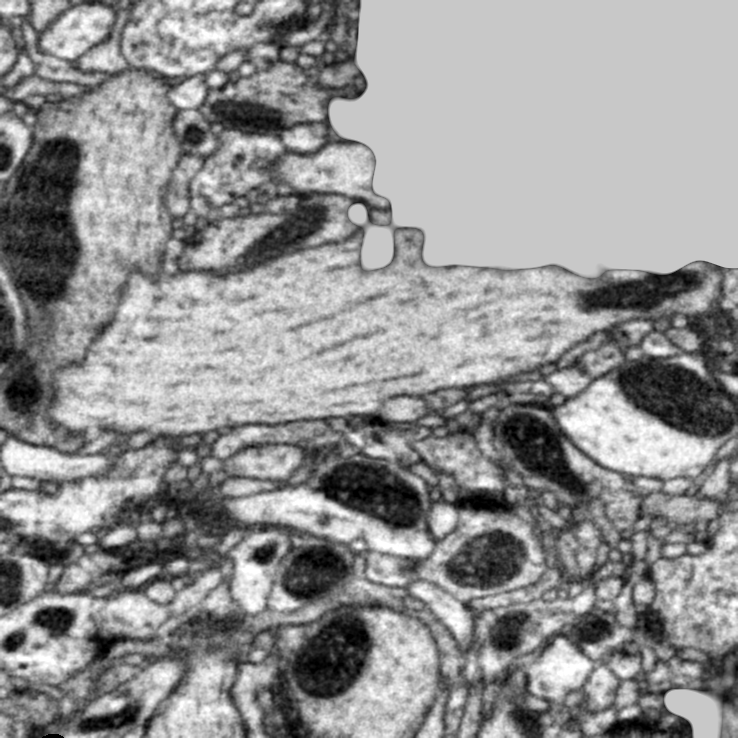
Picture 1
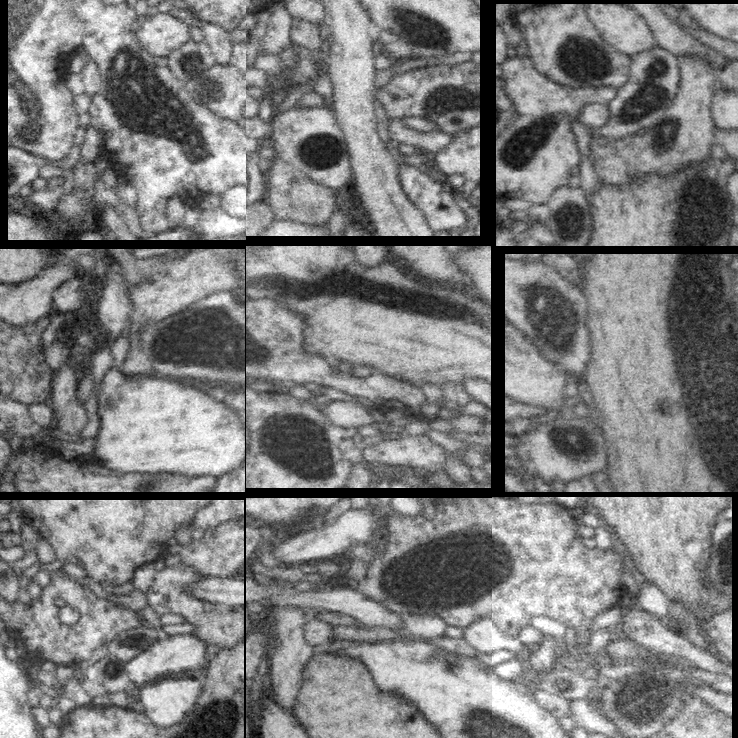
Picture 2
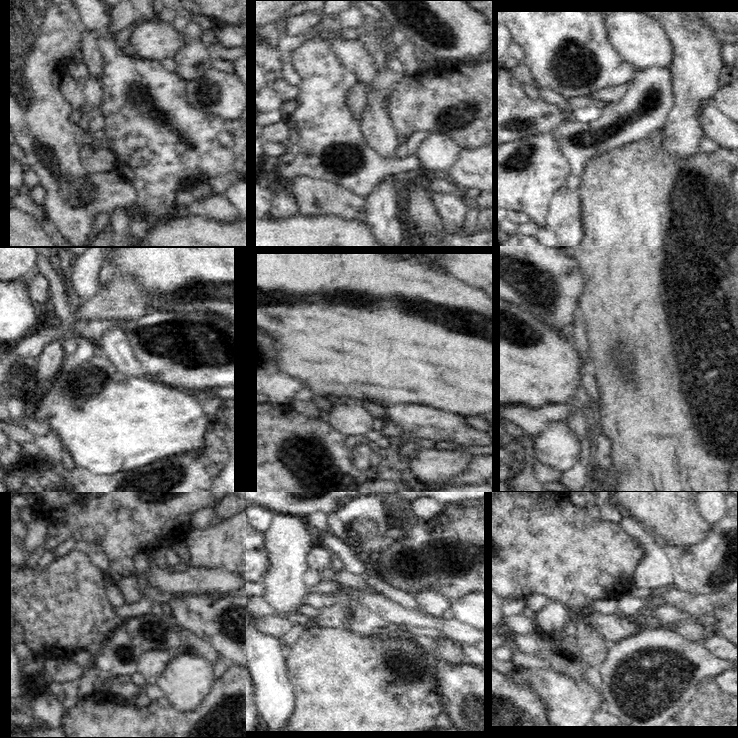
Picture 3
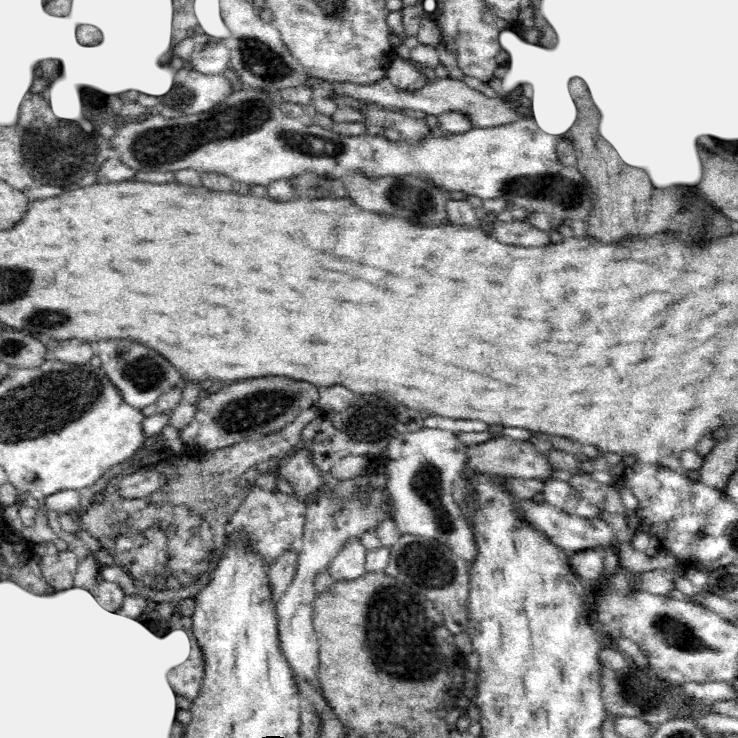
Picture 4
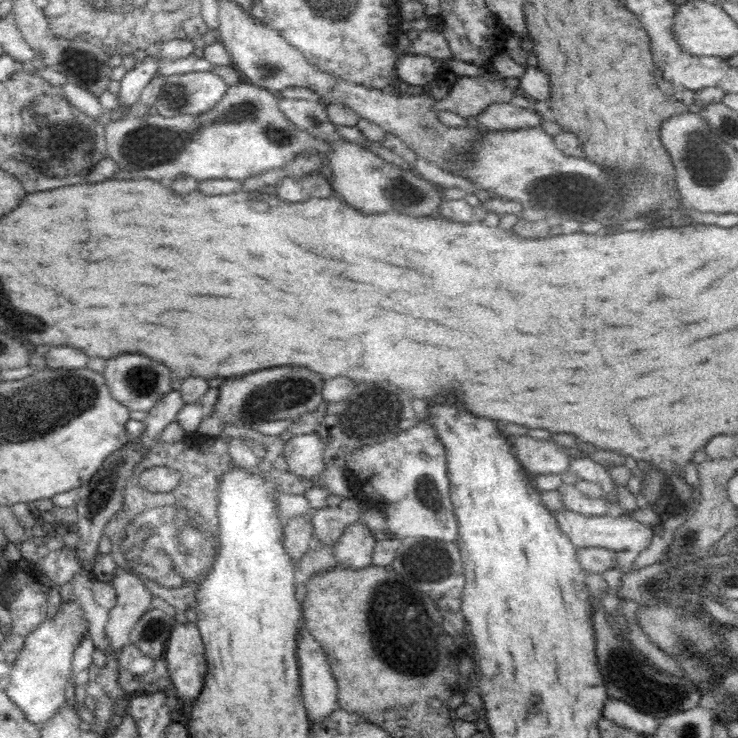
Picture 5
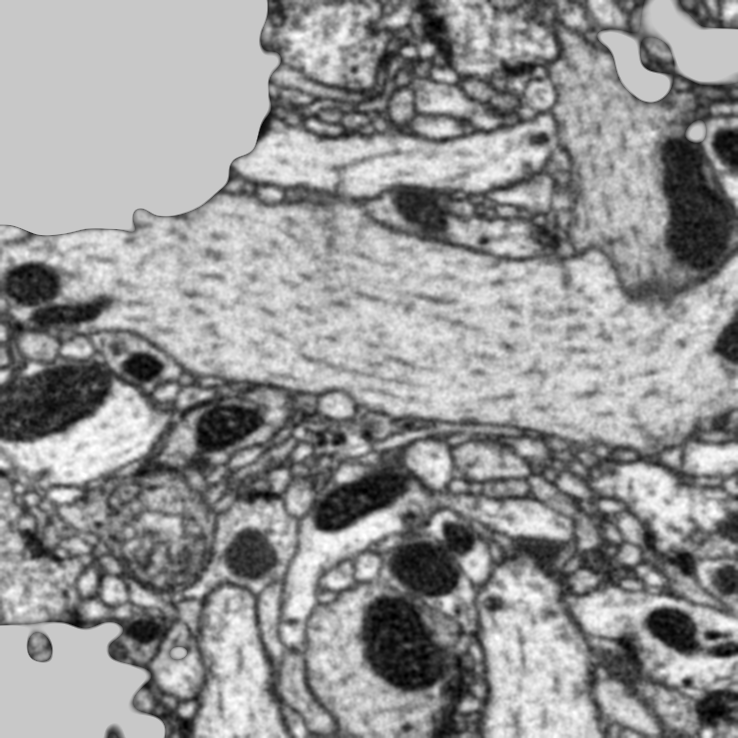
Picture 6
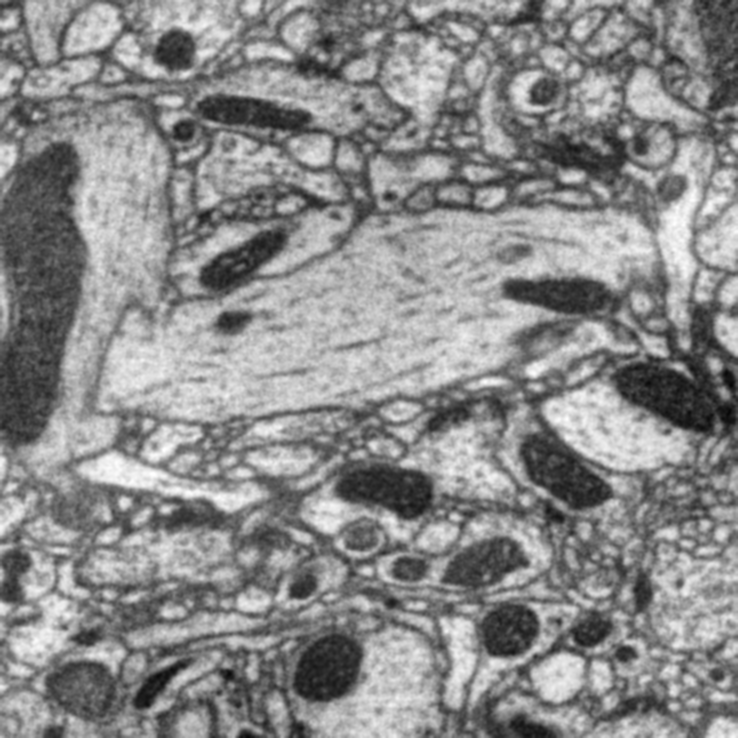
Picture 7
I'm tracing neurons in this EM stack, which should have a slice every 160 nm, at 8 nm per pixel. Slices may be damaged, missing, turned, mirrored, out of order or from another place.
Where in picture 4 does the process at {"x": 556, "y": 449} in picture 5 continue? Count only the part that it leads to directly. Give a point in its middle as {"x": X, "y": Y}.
{"x": 514, "y": 459}

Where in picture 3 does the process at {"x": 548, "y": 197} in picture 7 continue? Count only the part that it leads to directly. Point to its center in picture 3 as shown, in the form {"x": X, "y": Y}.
{"x": 217, "y": 206}

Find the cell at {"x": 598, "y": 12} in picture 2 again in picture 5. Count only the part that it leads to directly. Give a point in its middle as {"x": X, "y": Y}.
{"x": 703, "y": 29}

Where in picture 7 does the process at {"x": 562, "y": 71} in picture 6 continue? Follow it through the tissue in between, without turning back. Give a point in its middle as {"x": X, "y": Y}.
{"x": 84, "y": 228}

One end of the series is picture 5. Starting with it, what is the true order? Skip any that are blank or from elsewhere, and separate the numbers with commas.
5, 4, 6, 1, 7, 3, 2

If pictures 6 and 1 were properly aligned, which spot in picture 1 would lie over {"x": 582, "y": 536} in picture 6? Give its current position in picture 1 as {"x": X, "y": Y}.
{"x": 155, "y": 536}

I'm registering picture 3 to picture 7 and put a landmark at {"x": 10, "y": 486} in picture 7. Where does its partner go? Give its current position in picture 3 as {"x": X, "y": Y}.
{"x": 735, "y": 484}

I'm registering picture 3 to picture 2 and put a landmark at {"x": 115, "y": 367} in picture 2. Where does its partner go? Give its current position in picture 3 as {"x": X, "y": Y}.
{"x": 105, "y": 366}

